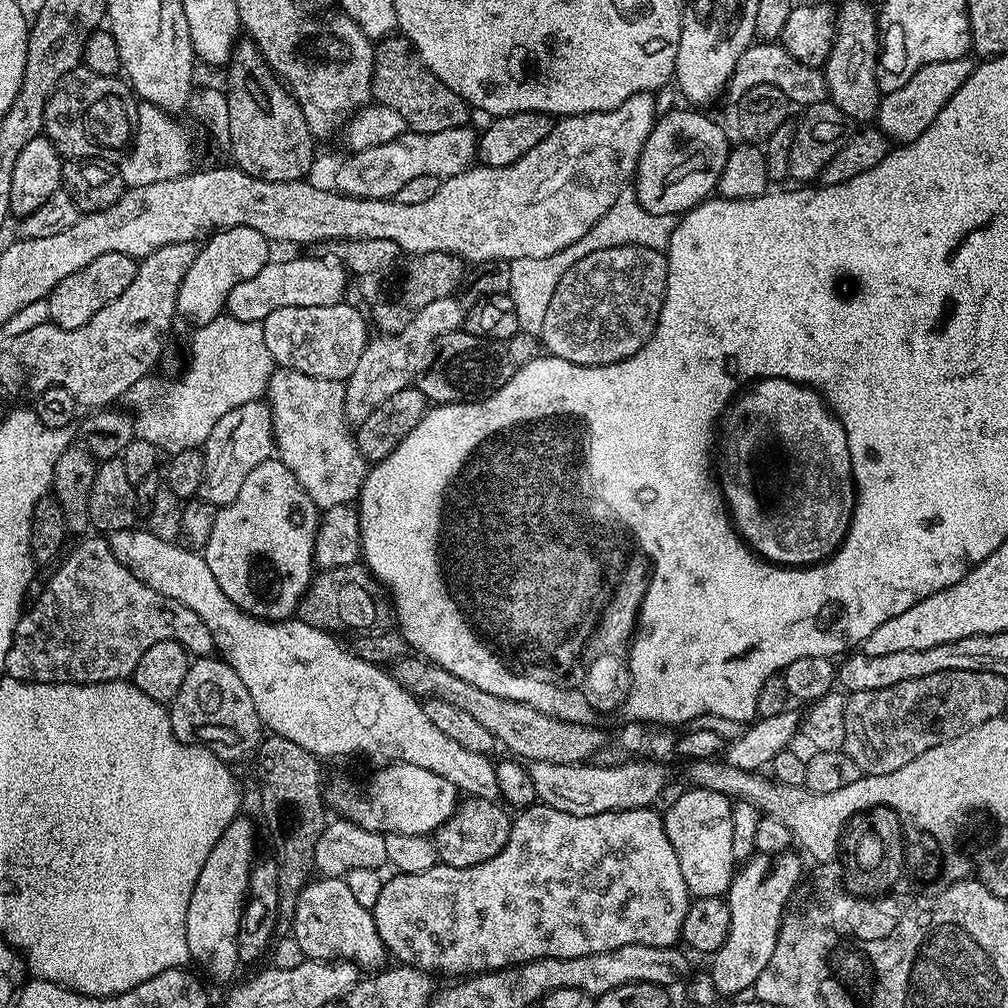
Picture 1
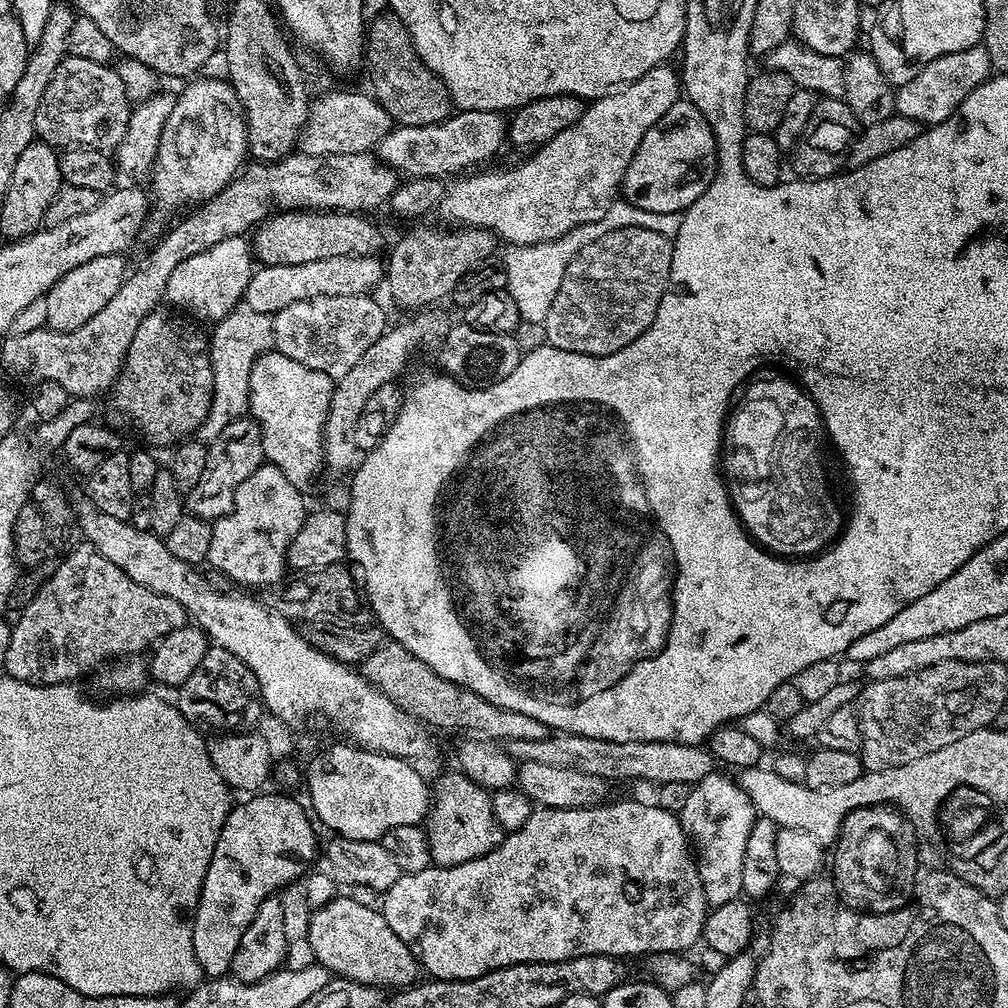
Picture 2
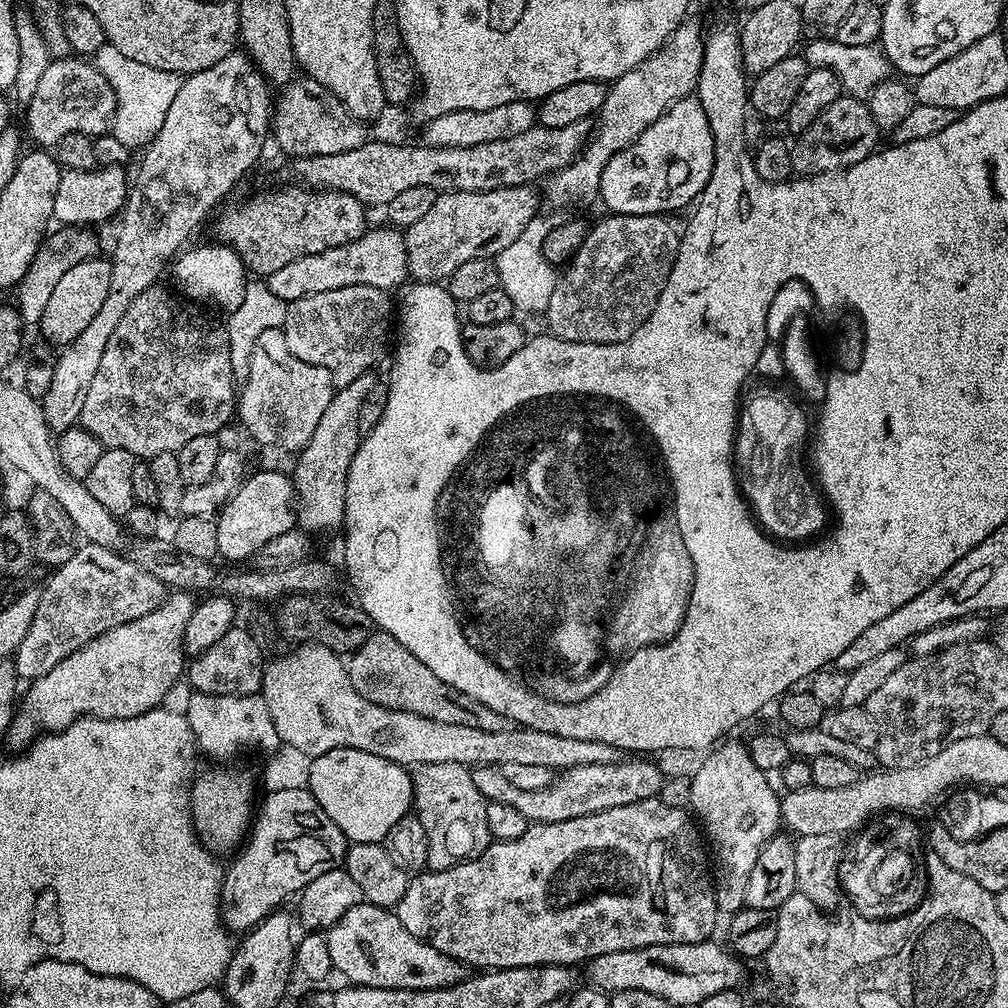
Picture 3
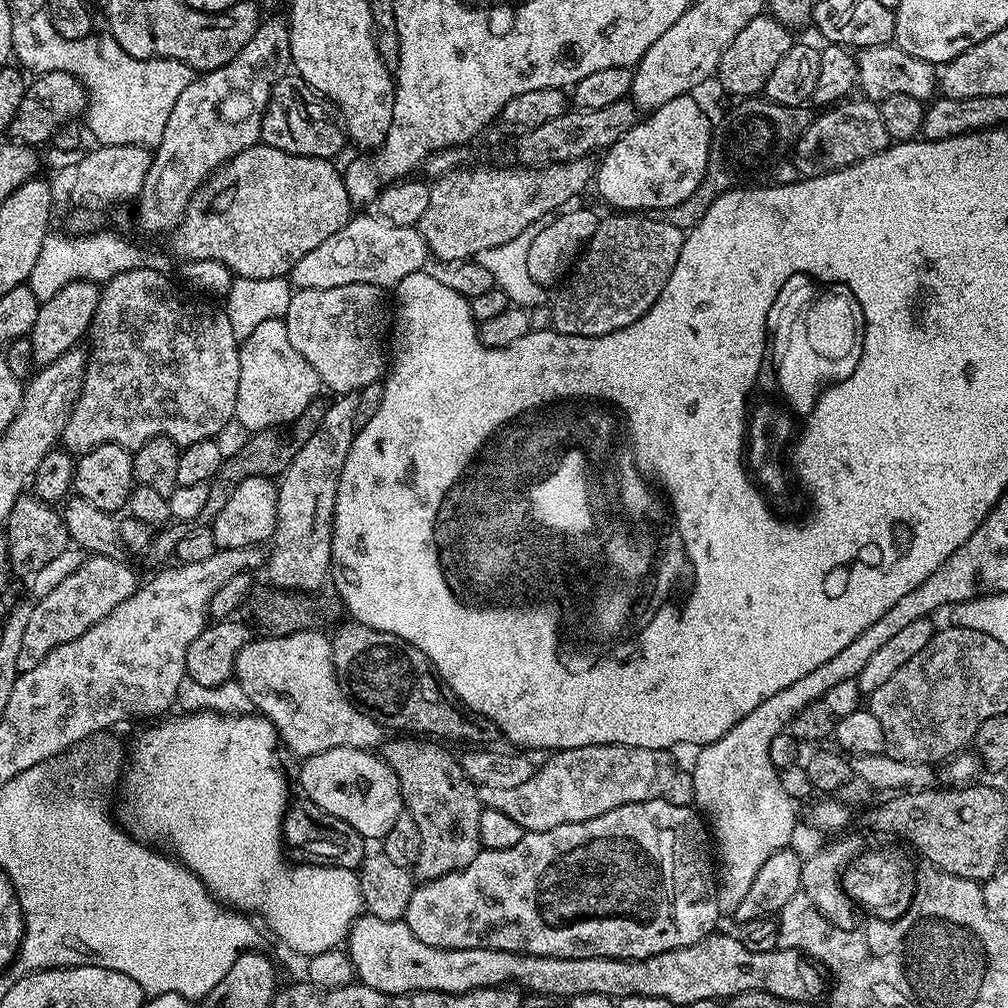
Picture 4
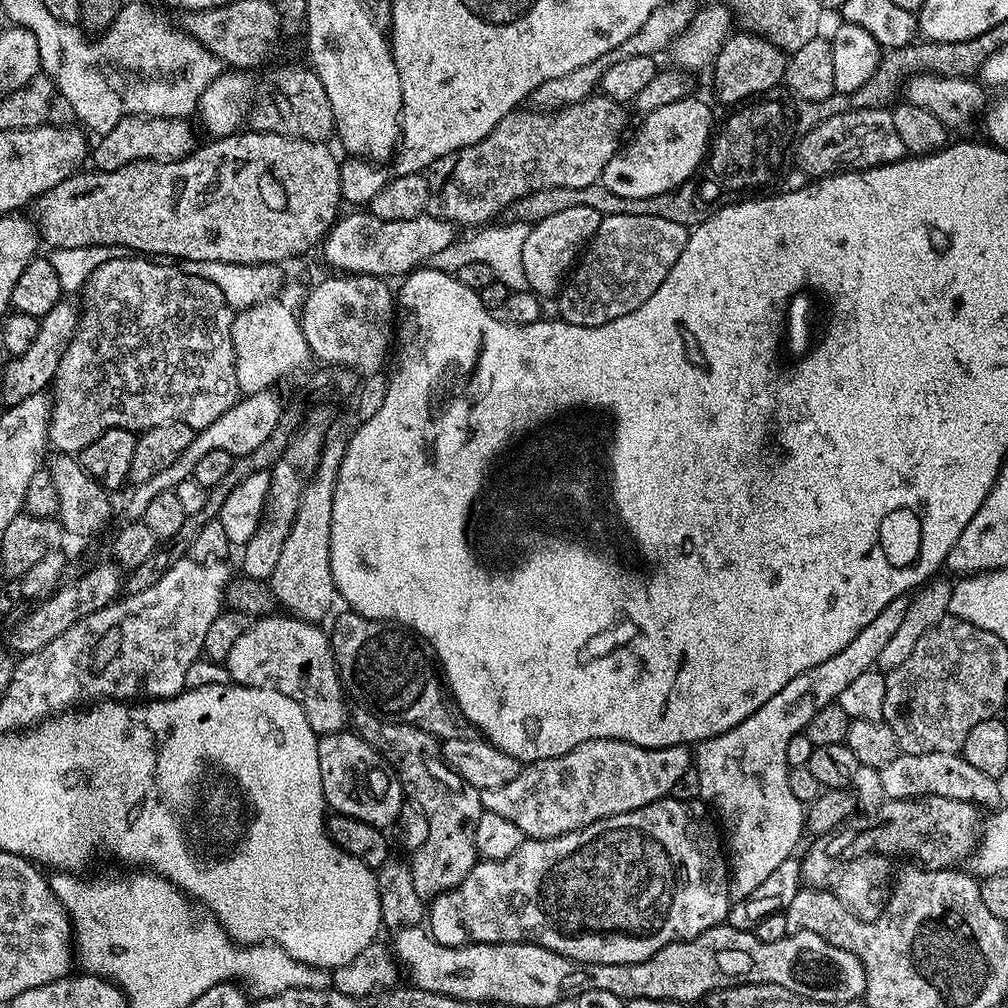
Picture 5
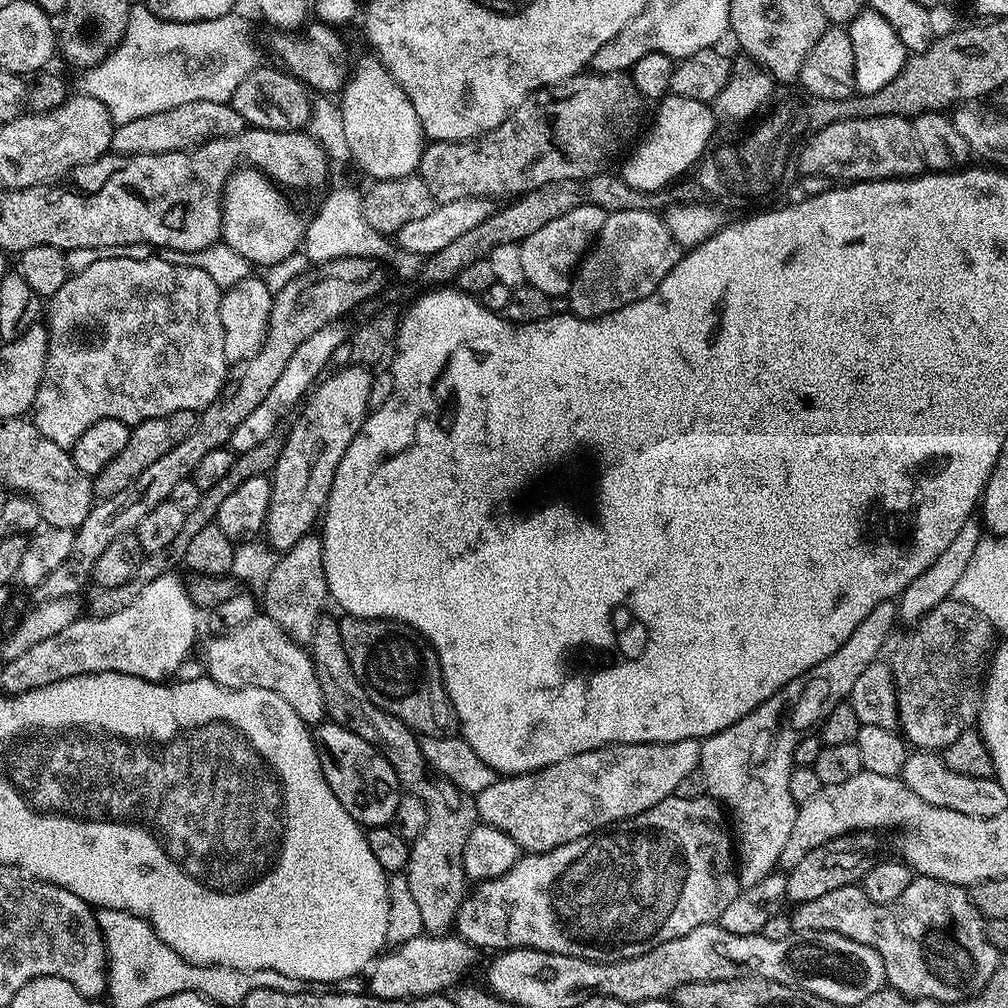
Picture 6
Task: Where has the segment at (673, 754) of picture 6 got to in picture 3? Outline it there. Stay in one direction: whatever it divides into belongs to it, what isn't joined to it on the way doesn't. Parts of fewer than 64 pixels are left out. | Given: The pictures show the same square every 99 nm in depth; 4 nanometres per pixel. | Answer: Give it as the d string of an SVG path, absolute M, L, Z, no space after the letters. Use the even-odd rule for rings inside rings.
M621 758L617 764L606 766L574 766L563 769L542 790L518 790L506 782L506 774L499 767L482 764L471 769L474 787L489 802L502 802L514 806L533 824L566 822L570 818L582 818L610 810L614 806L630 806L630 802L650 800L660 795L660 787L666 779L656 764L647 764L644 758Z

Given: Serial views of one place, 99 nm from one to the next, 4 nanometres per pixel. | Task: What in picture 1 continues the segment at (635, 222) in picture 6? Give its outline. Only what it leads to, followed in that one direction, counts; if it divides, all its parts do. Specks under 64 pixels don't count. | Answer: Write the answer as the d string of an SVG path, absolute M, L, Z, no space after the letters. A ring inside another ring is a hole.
M623 244L610 246L606 250L594 250L594 254L586 254L586 258L574 262L574 266L562 274L562 282L558 282L558 290L554 290L554 298L550 298L546 318L542 321L539 343L548 347L545 348L547 355L566 358L566 362L575 364L602 366L628 360L652 338L667 285L668 258L659 248Z

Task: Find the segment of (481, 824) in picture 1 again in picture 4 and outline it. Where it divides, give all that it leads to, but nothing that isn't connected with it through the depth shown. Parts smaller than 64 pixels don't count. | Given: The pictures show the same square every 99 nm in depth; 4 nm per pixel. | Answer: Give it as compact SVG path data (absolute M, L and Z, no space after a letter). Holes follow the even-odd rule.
M404 738L408 740L392 740L389 739L382 748L382 758L390 765L394 770L394 774L398 778L398 786L400 787L400 793L404 799L405 809L412 815L414 822L418 822L418 830L422 830L422 854L418 854L418 862L414 869L415 875L419 877L421 881L433 880L434 878L442 878L446 874L451 872L457 872L462 870L466 866L470 866L470 862L474 862L474 858L480 851L482 851L482 845L480 843L480 835L478 834L478 818L480 817L481 802L480 794L477 785L473 784L468 779L468 775L464 773L464 768L460 765L459 759L454 755L451 756L444 748L439 748L439 743L433 742L428 738Z

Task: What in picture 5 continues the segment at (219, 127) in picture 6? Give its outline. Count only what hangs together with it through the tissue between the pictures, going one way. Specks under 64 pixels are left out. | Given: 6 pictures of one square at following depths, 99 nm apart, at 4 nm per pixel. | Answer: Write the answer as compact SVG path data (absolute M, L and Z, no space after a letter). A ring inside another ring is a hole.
M127 116L114 126L114 130L103 133L95 141L90 152L90 164L97 172L118 170L139 160L178 160L189 155L197 145L196 132L191 119L170 116Z

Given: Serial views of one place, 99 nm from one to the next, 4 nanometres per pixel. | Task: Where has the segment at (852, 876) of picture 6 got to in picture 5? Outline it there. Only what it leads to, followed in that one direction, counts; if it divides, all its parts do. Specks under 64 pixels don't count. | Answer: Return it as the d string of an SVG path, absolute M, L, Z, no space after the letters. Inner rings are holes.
M915 796L913 800L889 800L865 816L853 815L832 832L817 835L800 860L800 878L807 887L824 888L850 860L863 858L874 849L885 858L909 856L925 868L955 869L976 851L982 831L982 812L970 802L941 796ZM876 828L876 836L872 831ZM876 844L876 848L874 847Z

